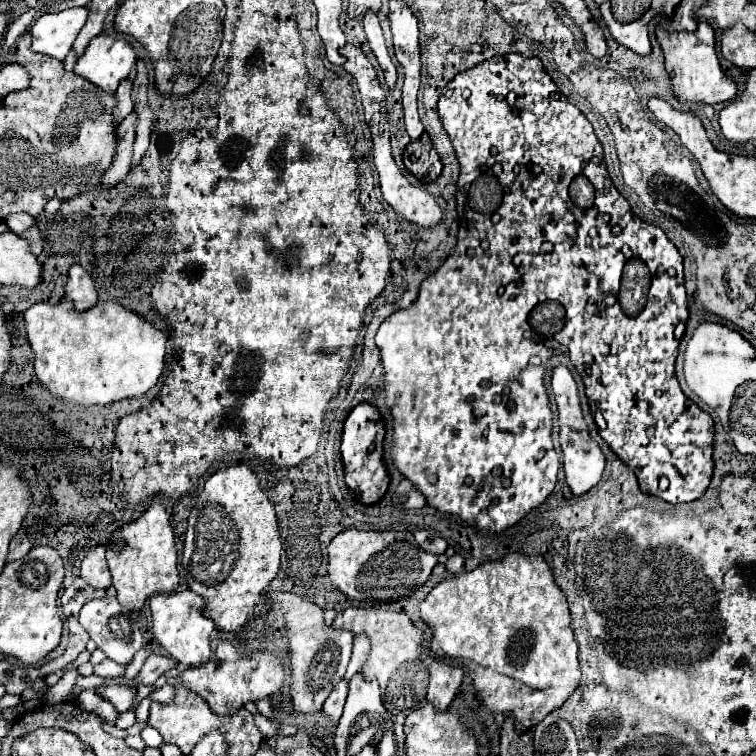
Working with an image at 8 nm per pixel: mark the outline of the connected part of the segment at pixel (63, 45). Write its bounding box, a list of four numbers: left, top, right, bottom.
[30,7,88,61]

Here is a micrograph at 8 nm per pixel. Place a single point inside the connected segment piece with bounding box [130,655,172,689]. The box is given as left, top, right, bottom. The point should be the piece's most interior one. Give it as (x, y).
(156, 665)

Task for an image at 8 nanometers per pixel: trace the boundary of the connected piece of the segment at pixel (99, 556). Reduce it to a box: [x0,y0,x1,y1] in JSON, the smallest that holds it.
[80,545,112,589]

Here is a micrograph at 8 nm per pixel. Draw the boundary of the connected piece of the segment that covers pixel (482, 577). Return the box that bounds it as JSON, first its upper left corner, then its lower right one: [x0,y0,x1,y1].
[420,553,580,733]

